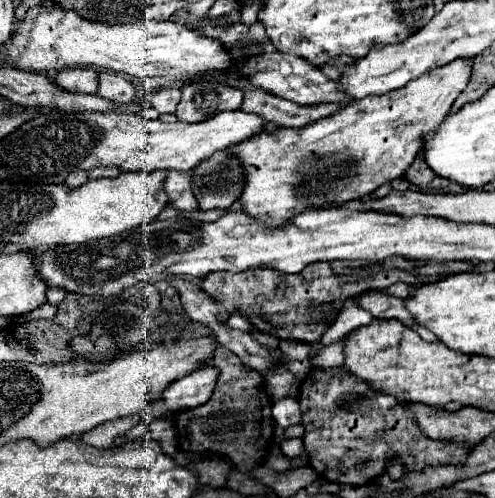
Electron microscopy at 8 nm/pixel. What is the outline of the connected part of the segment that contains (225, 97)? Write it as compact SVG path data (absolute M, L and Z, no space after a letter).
M199 80L185 84L181 88L183 98L177 104L177 120L181 122L203 122L213 114L225 110L239 110L243 102L243 92L213 80Z

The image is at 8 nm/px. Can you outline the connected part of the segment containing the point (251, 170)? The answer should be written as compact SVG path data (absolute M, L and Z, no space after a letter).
M455 60L451 64L445 64L441 68L435 68L435 70L429 70L427 74L421 74L419 78L413 78L409 80L401 90L391 90L387 94L381 94L381 96L367 96L367 98L361 98L361 100L355 100L353 104L337 110L335 114L327 116L327 118L321 118L317 122L311 122L303 128L277 128L275 132L261 132L257 134L255 138L249 138L245 142L241 142L239 146L235 146L235 152L237 156L241 158L241 162L245 164L245 172L247 172L247 182L245 182L245 190L241 194L241 204L243 204L243 210L249 212L253 218L257 220L263 220L265 226L281 226L285 222L289 222L295 214L299 214L301 210L305 208L319 208L319 204L327 204L327 206L333 206L333 204L341 204L341 202L349 202L349 200L359 200L359 198L365 198L369 196L373 190L377 190L379 186L395 180L395 178L401 178L407 168L413 164L417 152L421 150L421 140L427 132L433 132L443 120L445 116L449 114L455 98L465 90L465 86L469 84L469 76L471 76L471 66L467 66L469 60Z

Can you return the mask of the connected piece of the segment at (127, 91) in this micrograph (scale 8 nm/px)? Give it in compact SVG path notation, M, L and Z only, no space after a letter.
M101 70L97 96L117 102L117 104L127 104L137 96L137 92L135 92L135 86L123 74L117 74L111 70Z

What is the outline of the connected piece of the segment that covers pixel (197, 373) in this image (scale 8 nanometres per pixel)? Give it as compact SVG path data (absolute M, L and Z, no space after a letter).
M199 366L185 378L179 378L163 392L165 404L171 412L181 412L185 408L197 408L209 400L213 388L219 380L219 370L215 366Z

